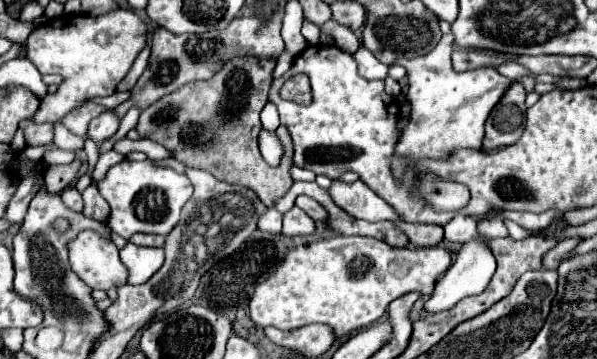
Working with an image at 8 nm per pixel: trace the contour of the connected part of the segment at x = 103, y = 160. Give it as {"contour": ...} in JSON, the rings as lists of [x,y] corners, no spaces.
{"contour":[[[108,151],[108,153],[104,153],[104,155],[98,159],[98,163],[96,163],[96,169],[94,169],[94,179],[98,181],[100,177],[104,177],[104,173],[106,173],[112,165],[120,163],[124,158],[124,155],[121,155],[116,151]]]}

